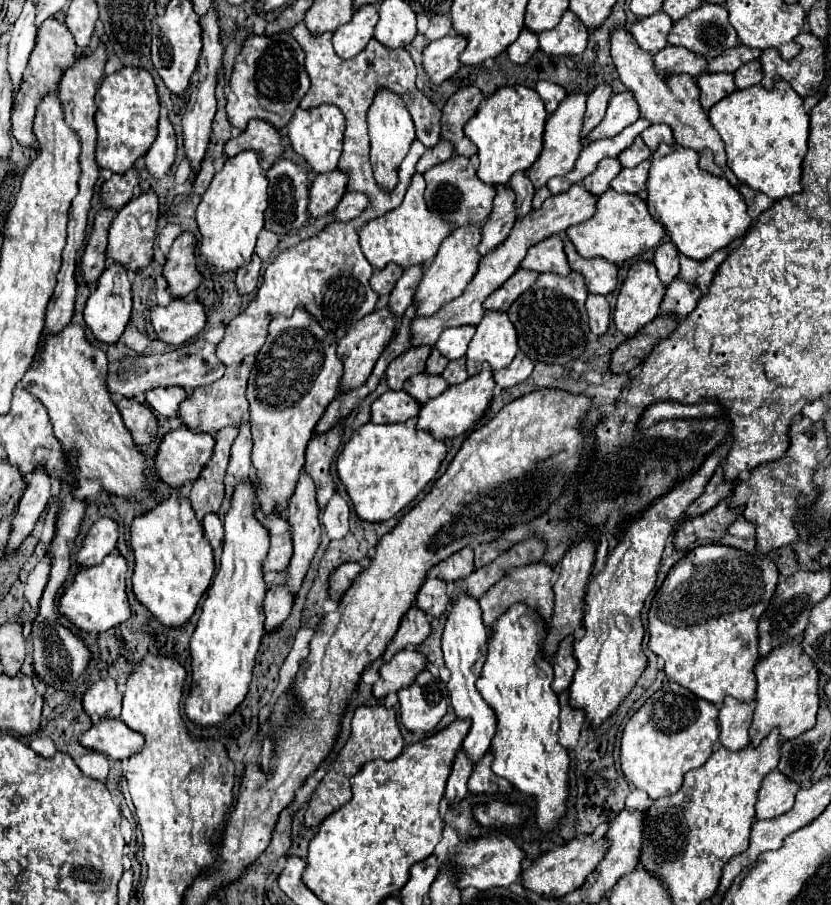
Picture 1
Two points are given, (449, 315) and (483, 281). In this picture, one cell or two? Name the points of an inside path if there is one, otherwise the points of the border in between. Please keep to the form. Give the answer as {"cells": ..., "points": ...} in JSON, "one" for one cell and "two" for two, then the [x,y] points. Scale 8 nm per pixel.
{"cells":"one","points":[[468,300]]}

